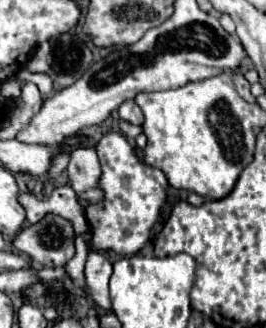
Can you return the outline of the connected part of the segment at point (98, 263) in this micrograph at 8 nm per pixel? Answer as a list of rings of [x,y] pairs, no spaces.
[[[89,253],[87,263],[85,263],[85,279],[87,287],[91,291],[93,301],[105,309],[111,311],[111,301],[109,301],[109,279],[113,275],[111,261],[103,253]]]

